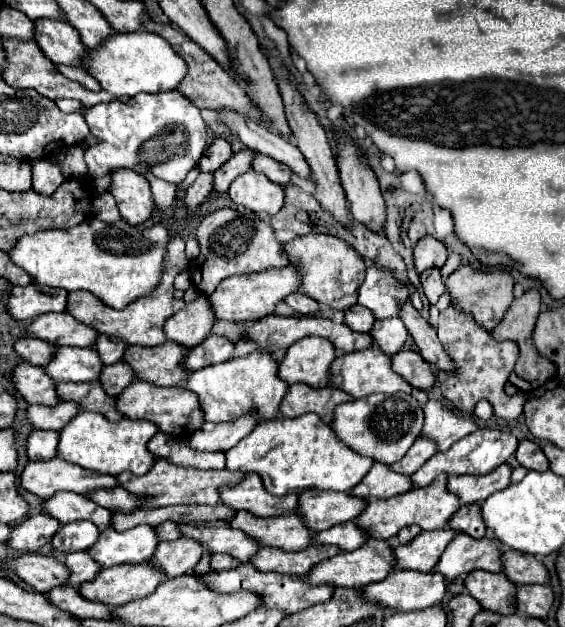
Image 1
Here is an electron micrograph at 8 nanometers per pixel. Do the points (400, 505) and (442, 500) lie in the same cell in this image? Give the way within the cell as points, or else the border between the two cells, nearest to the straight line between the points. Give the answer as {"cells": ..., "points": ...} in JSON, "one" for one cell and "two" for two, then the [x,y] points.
{"cells":"one","points":[[419,501],[442,503]]}

